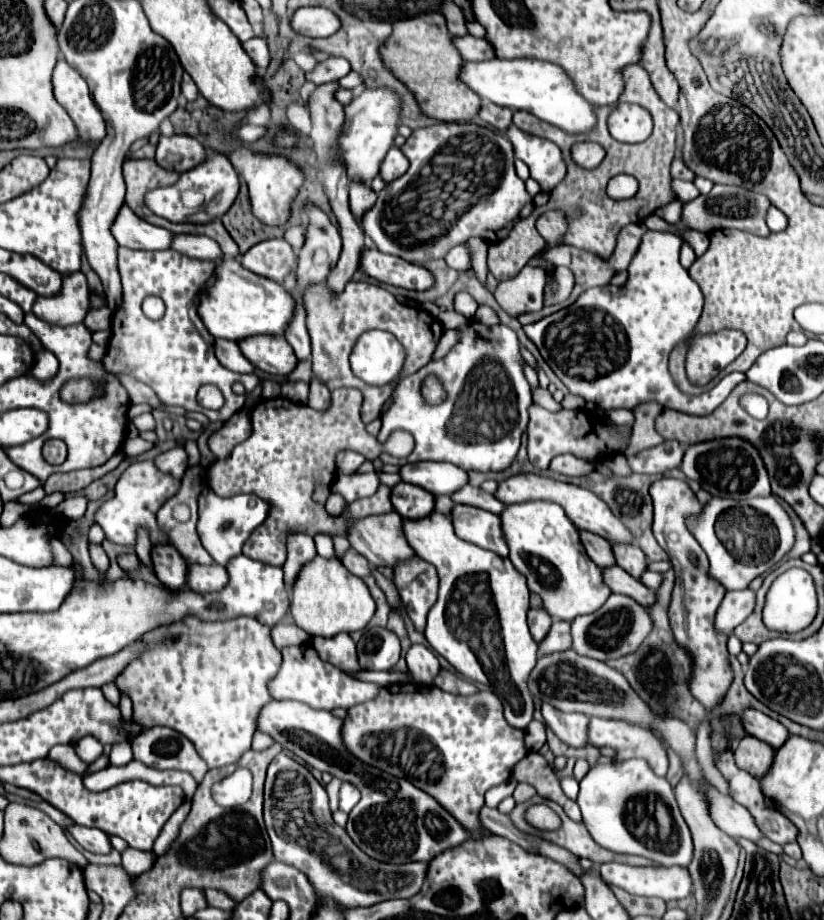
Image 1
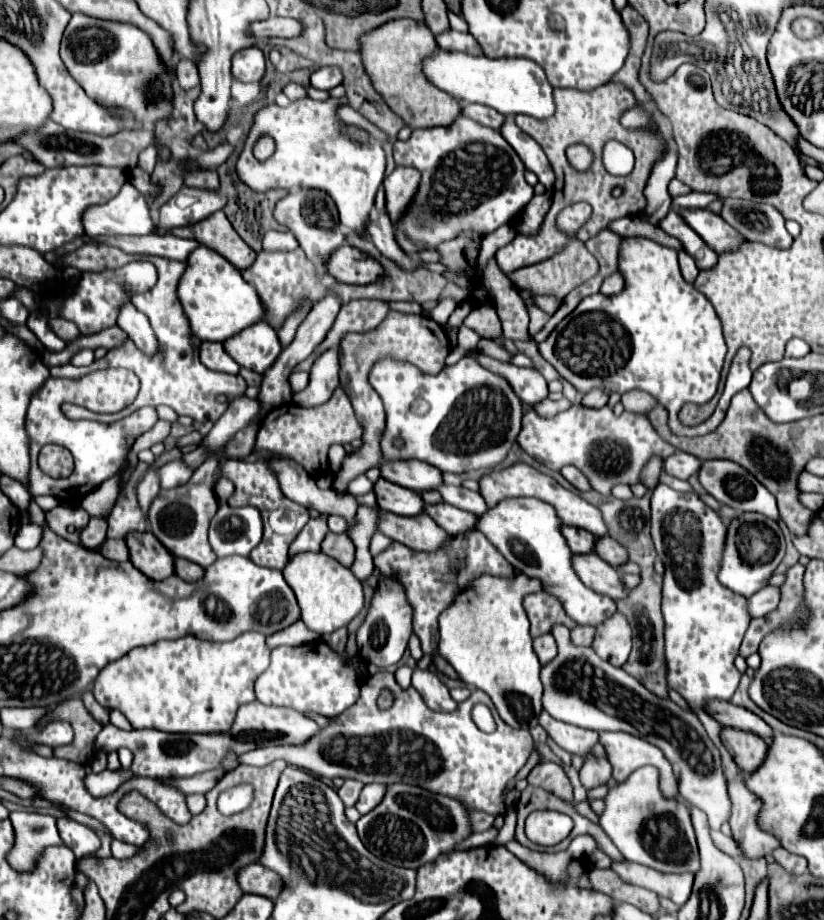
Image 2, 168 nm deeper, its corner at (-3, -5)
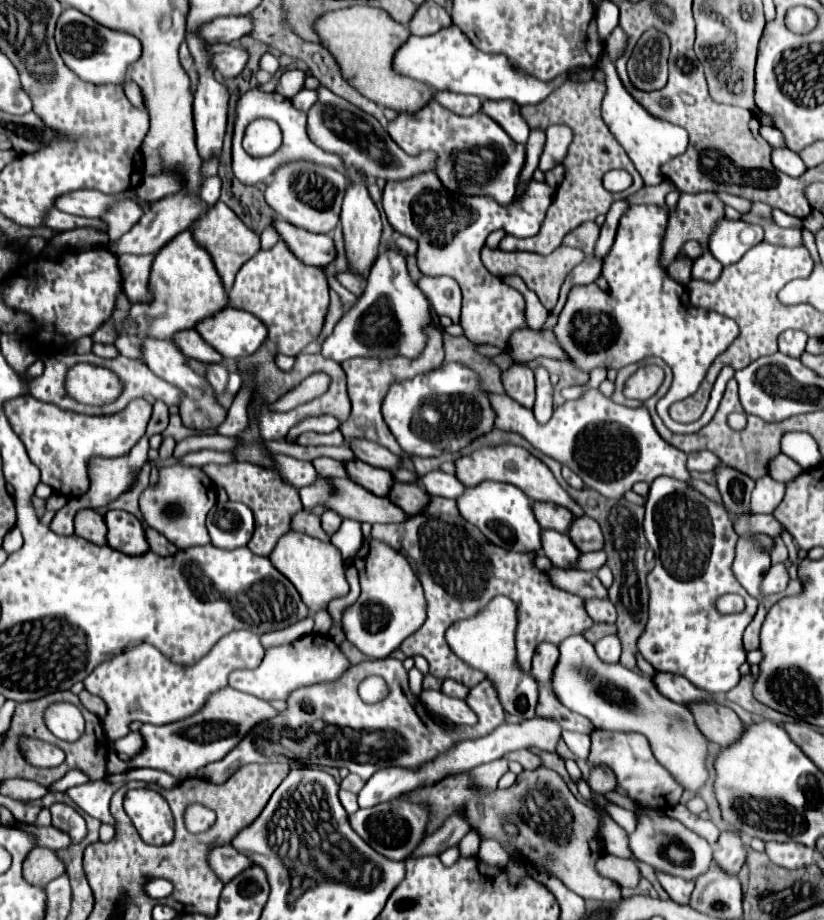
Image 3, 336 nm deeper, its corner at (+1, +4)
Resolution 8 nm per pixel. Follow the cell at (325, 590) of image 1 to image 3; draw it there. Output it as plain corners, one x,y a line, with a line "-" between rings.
298,531
286,533
278,541
276,549
272,551
270,561
298,589
310,615
324,611
332,599
344,597
350,591
346,575
344,575
344,561
340,557
340,551
334,545
316,541
314,537
308,537
304,533
298,533

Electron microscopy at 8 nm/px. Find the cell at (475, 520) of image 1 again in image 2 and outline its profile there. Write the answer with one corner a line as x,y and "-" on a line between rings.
440,502
436,506
424,506
424,514
428,514
440,528
444,528
452,536
462,534
466,530
474,530
476,518
478,518
464,510
456,510
454,506
450,506
446,502

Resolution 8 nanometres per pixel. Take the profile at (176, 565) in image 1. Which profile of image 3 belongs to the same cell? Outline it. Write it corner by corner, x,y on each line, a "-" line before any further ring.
108,511
104,515
108,527
108,545
126,555
144,555
150,551
142,521
126,511

